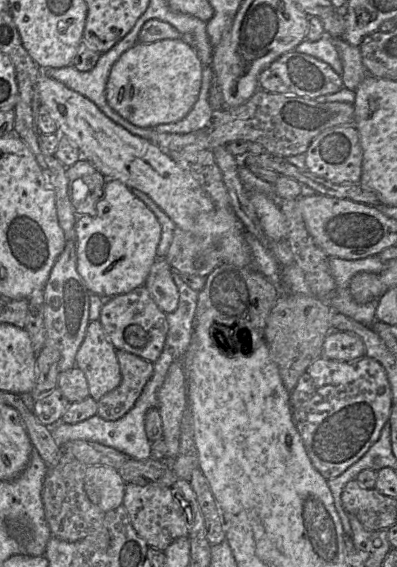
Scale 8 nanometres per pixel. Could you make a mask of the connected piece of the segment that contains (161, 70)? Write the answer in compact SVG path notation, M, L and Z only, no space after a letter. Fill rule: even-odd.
M180 39L137 43L113 65L106 86L109 106L121 117L141 128L184 119L198 100L204 65L195 50Z

